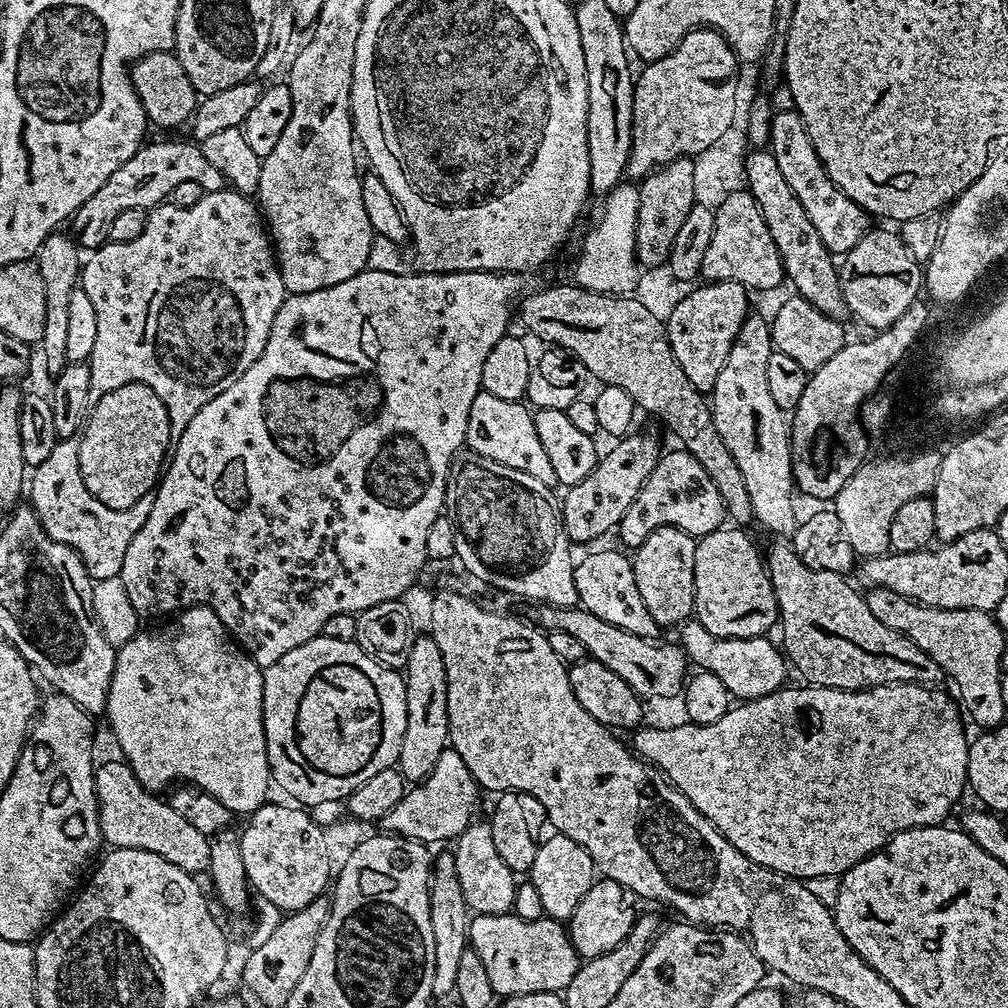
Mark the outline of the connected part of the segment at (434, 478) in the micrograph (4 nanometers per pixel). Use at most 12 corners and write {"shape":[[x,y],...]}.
{"shape":[[523,272],[289,295],[119,577],[263,670],[398,600]]}

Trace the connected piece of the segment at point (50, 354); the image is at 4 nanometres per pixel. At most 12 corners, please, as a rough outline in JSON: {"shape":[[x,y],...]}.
{"shape":[[57,230],[34,259],[46,294],[38,345],[52,374],[69,363],[70,294],[82,252]]}

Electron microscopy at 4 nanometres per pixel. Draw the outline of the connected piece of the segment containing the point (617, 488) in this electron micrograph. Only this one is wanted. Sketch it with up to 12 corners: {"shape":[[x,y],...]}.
{"shape":[[636,430],[565,491],[564,533],[588,544],[619,525],[662,455]]}

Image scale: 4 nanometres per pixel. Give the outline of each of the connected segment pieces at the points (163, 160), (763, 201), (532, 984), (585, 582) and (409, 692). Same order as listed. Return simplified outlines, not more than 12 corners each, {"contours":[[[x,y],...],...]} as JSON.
{"contours":[[[156,140],[77,210],[79,247],[99,248],[122,210],[151,210],[178,182],[225,191],[199,143]],[[771,151],[743,179],[795,295],[841,322],[837,261]],[[471,917],[497,997],[563,993],[581,966],[561,921]],[[592,552],[572,573],[579,607],[656,640],[631,559]],[[430,634],[410,646],[406,734],[395,767],[425,780],[449,747],[446,666]]]}

